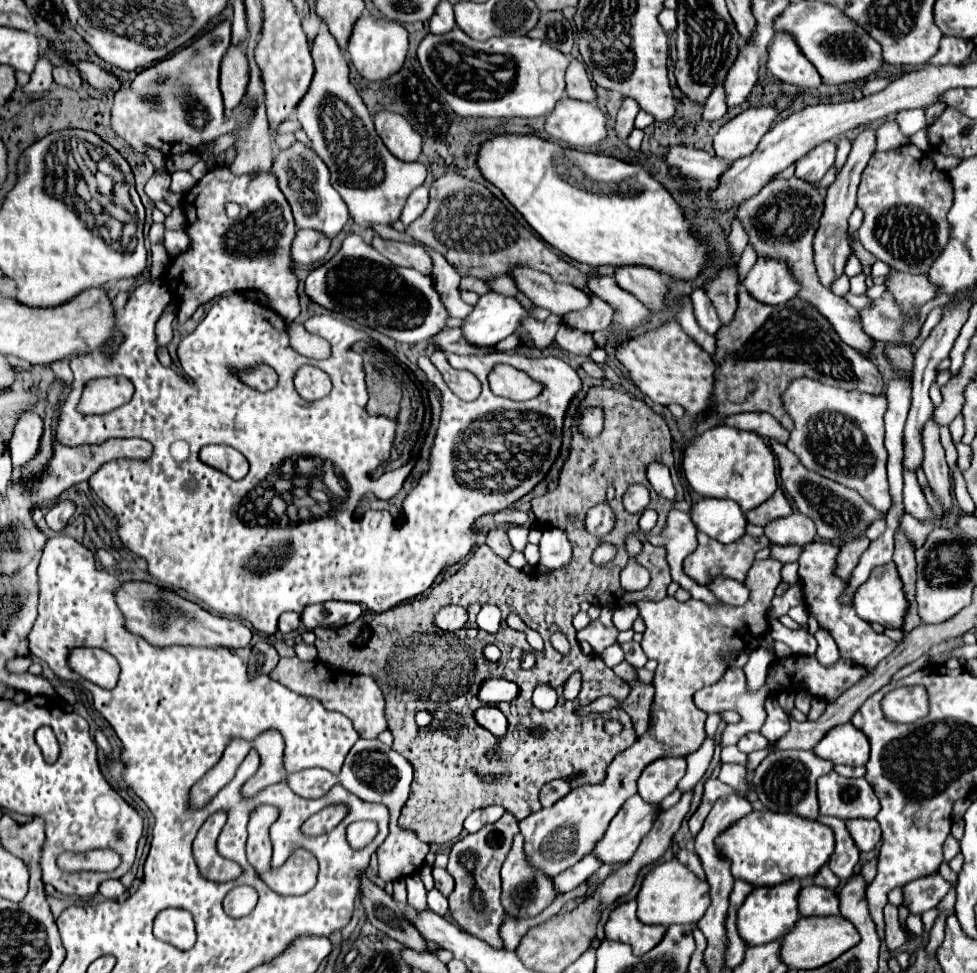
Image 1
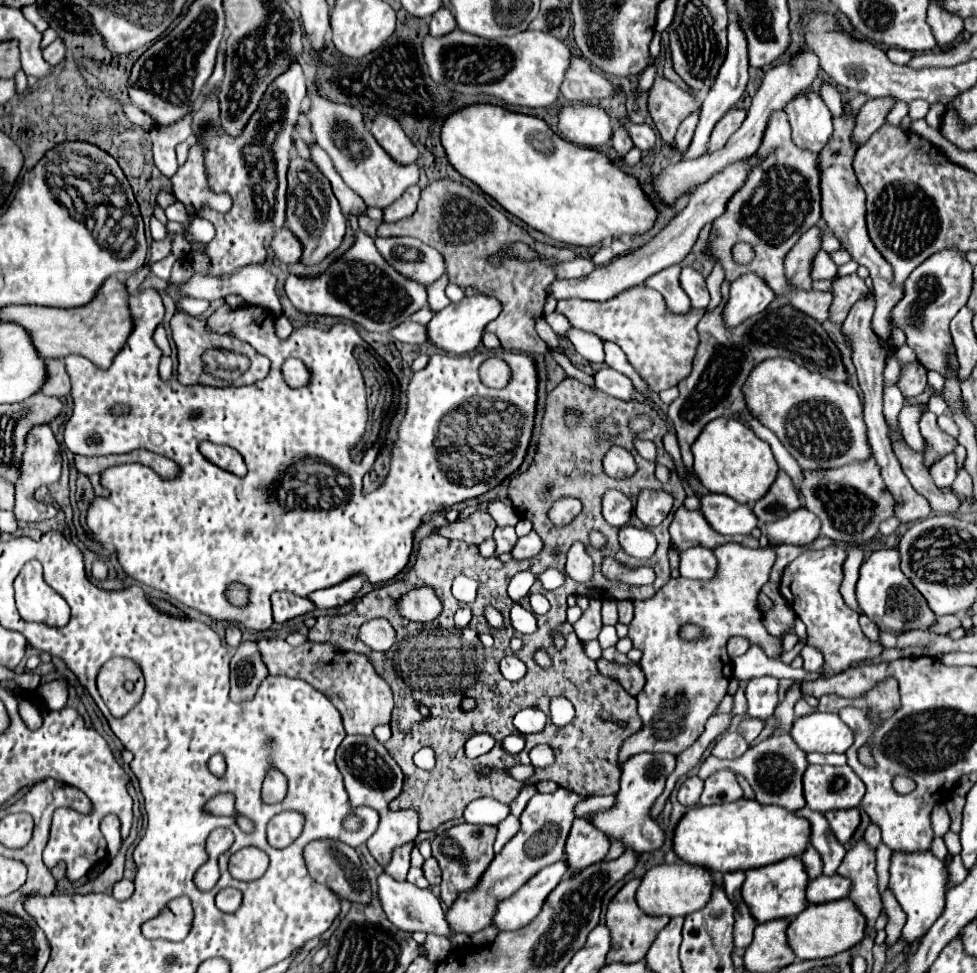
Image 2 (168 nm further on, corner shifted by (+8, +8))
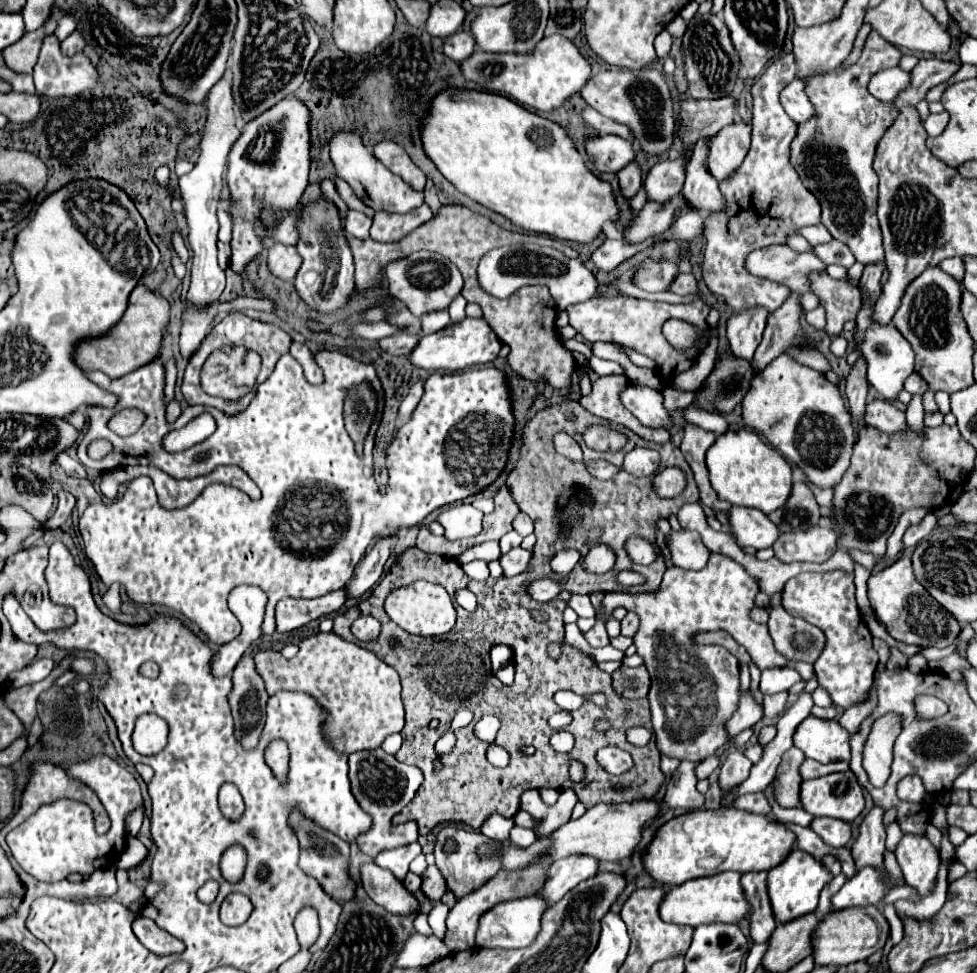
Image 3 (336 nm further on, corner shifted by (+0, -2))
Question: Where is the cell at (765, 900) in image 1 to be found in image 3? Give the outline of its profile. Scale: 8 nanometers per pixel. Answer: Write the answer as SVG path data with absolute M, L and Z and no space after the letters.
M792 850L792 854L788 854L788 858L784 858L784 862L780 866L776 866L776 870L768 872L768 892L770 892L770 900L772 900L772 910L778 922L790 922L798 916L810 914L816 910L818 904L818 896L820 890L832 880L834 876L830 874L830 870L826 866L822 866L820 860L814 860L808 852L804 850Z

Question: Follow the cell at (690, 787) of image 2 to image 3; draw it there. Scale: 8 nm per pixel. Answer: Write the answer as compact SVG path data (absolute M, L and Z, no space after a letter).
M682 760L678 770L672 774L668 786L666 786L666 796L664 802L668 808L684 808L684 810L698 810L704 806L704 796L696 790L696 762Z

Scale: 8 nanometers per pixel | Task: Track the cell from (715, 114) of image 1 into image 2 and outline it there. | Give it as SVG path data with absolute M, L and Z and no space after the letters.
M700 110L692 112L690 116L686 116L686 120L680 124L678 134L676 134L676 150L678 150L680 154L684 154L684 152L688 150L688 144L690 144L690 140L692 140L692 132L696 130L698 120L700 120Z

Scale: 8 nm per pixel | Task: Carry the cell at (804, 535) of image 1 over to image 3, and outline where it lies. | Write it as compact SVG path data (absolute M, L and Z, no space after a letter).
M812 526L806 532L782 534L774 542L780 562L826 562L838 548L838 534L830 528Z

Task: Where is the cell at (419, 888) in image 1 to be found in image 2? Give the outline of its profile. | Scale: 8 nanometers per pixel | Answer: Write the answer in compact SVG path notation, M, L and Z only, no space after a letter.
M404 844L402 848L396 848L392 854L392 862L388 864L386 872L394 878L394 880L406 880L408 868L410 868L410 850L414 848L414 844Z

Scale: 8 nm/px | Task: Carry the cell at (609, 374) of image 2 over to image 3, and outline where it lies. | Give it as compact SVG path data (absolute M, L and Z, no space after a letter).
M628 384L626 390L622 392L620 400L640 420L642 426L664 428L664 430L674 428L670 412L664 408L662 390L638 386L638 384Z

